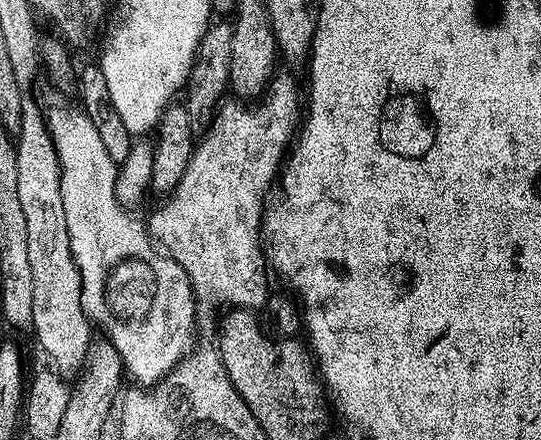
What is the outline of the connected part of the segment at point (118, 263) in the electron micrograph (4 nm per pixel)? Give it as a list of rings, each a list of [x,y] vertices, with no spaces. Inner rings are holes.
[[[55,104],[45,112],[47,118],[47,133],[53,138],[53,146],[57,150],[57,158],[61,166],[61,206],[65,206],[65,226],[69,230],[69,250],[73,250],[73,258],[77,262],[77,270],[81,274],[81,304],[87,315],[87,319],[91,321],[96,329],[103,328],[102,335],[117,350],[117,354],[121,358],[126,375],[131,376],[136,385],[154,386],[163,380],[179,363],[184,360],[187,355],[196,347],[195,344],[195,312],[197,313],[197,297],[195,291],[191,288],[189,278],[185,274],[185,270],[175,259],[168,256],[158,244],[151,238],[150,232],[147,231],[146,223],[142,219],[138,220],[134,216],[132,209],[121,203],[117,198],[117,190],[115,183],[119,177],[117,165],[113,162],[113,158],[109,158],[109,154],[104,148],[98,147],[101,137],[97,134],[97,126],[93,126],[93,122],[87,117],[87,113],[82,107],[71,104]]]

